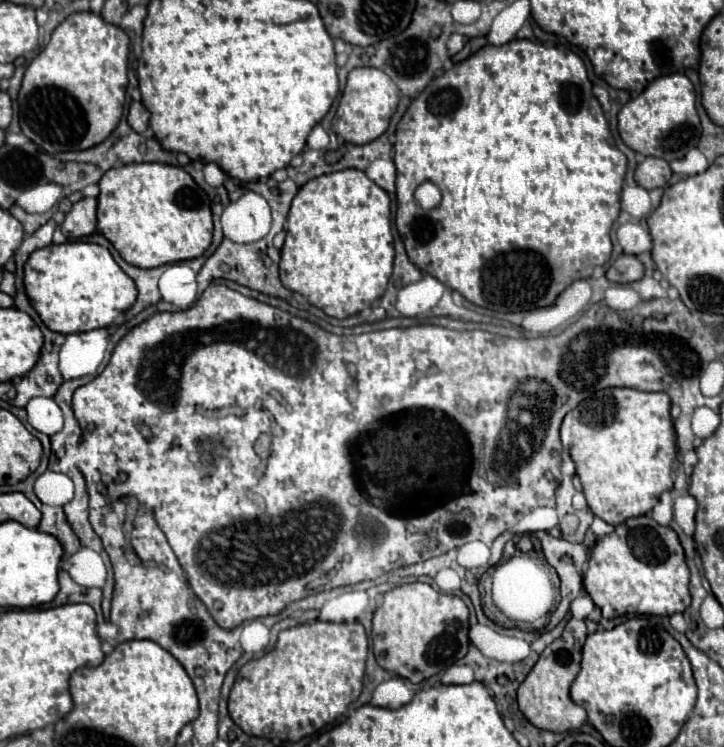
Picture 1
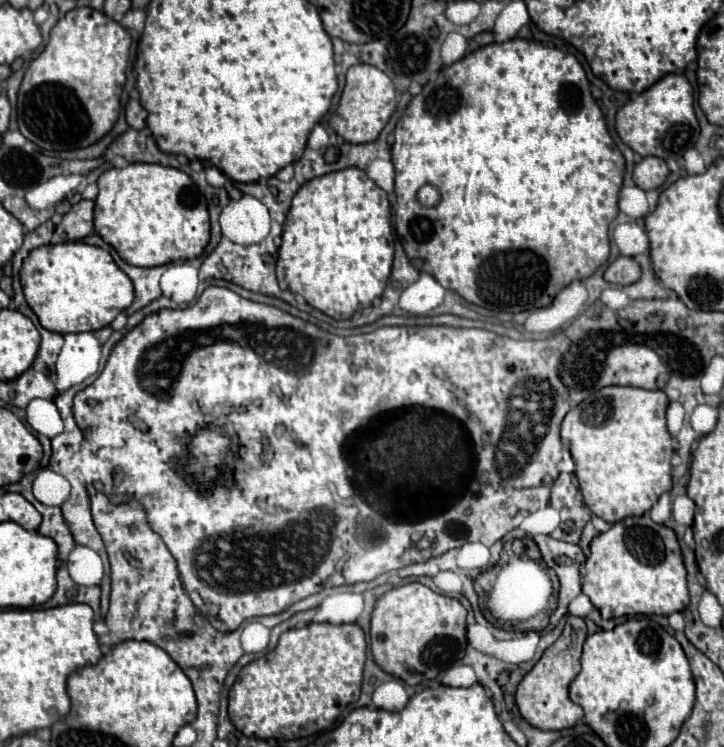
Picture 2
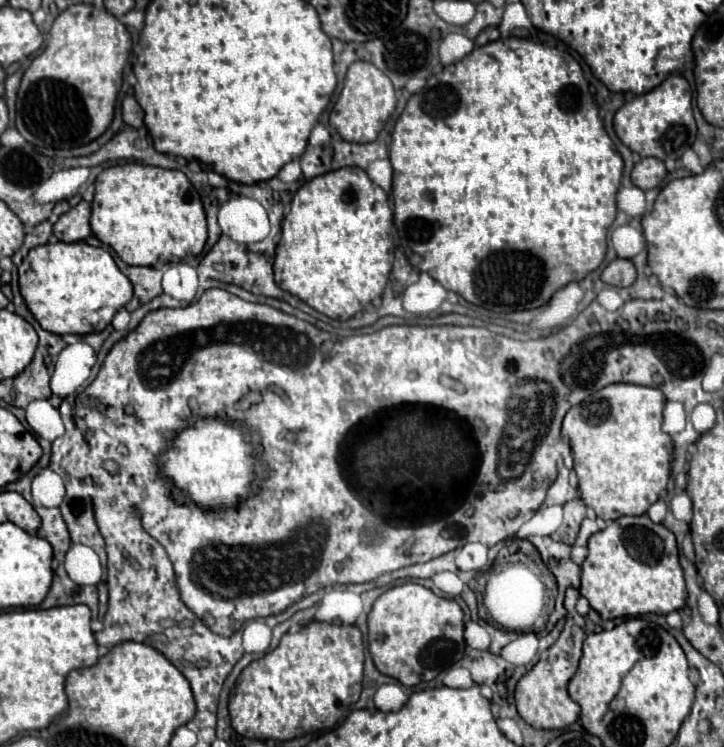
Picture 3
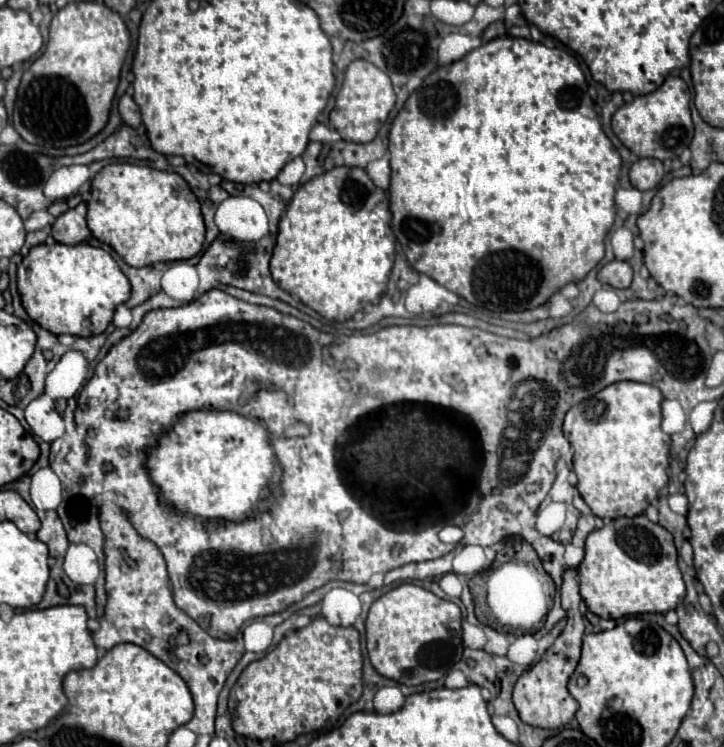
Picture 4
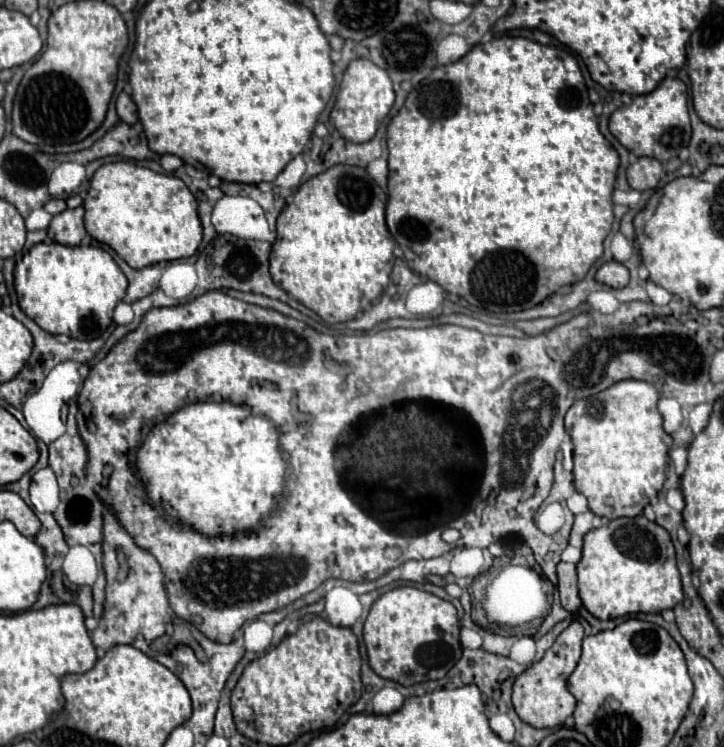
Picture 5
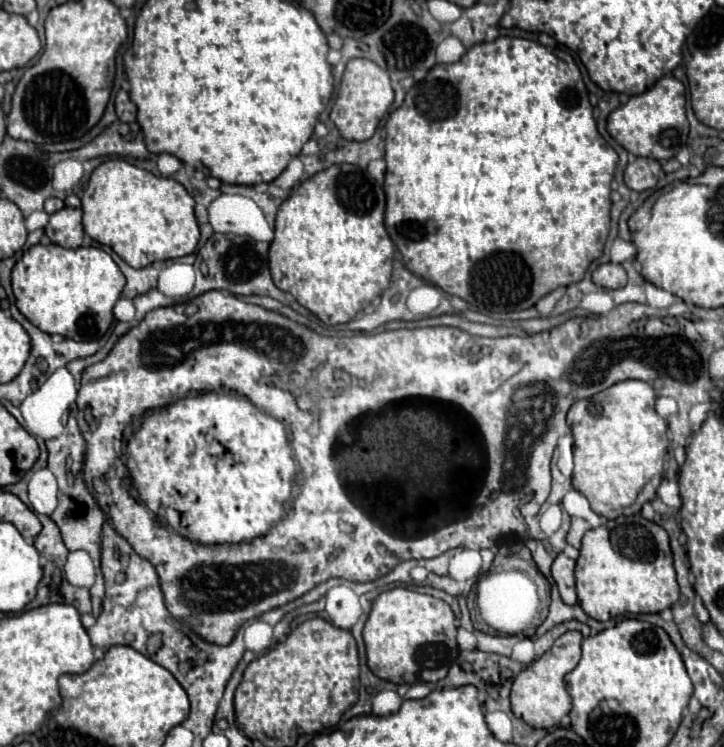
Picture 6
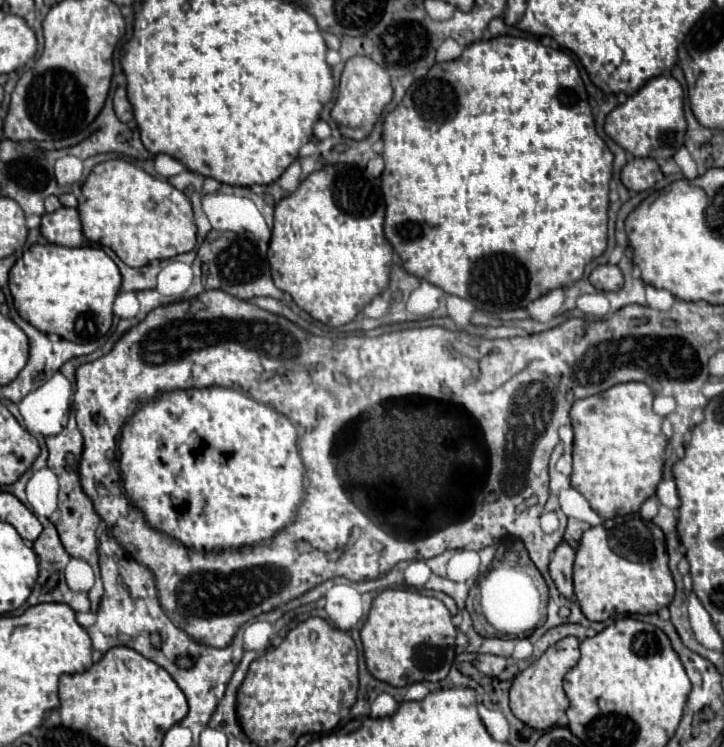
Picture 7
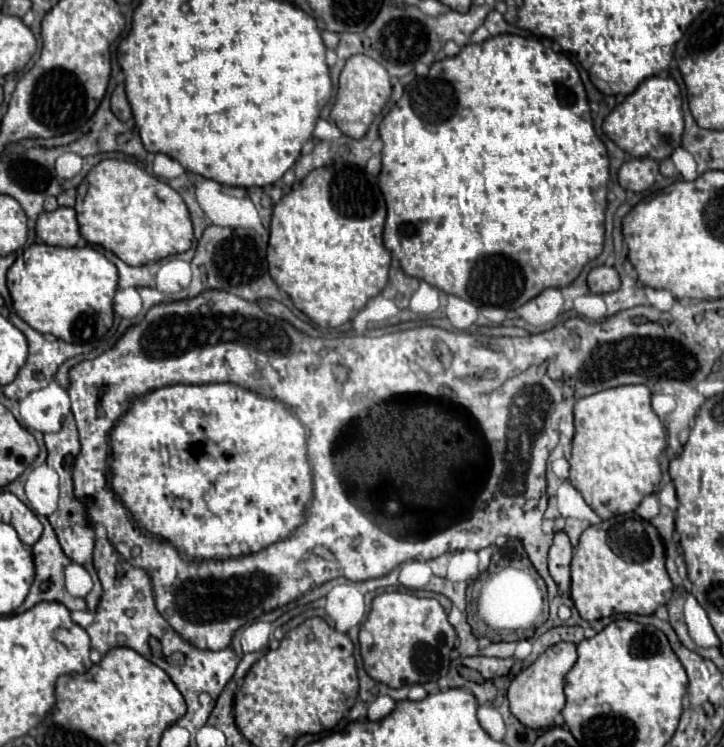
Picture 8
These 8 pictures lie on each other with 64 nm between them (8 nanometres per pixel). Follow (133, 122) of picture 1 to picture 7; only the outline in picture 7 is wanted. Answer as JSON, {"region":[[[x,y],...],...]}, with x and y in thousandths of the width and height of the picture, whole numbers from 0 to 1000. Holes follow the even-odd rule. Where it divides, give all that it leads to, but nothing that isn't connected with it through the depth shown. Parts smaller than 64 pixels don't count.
{"region":[[[163,118],[160,126],[157,126],[157,150],[169,163],[185,161],[185,147],[182,147],[182,139],[177,137],[177,131],[174,131],[171,118]]]}

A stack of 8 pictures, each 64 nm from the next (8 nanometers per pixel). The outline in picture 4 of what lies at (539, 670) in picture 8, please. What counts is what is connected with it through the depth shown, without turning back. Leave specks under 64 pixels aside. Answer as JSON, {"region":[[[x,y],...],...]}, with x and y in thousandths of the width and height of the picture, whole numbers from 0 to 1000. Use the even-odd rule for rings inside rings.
{"region":[[[785,760],[779,766],[773,795],[776,795],[776,814],[785,819],[785,835],[776,843],[776,849],[768,854],[768,859],[749,876],[746,886],[738,889],[732,897],[727,897],[715,908],[710,918],[710,932],[707,932],[710,945],[727,969],[735,969],[740,975],[760,975],[760,977],[782,972],[798,950],[798,940],[790,934],[790,929],[782,921],[801,884],[801,867],[804,867],[804,851],[807,851],[807,833],[798,817],[804,801],[798,795],[798,768],[793,760]]]}

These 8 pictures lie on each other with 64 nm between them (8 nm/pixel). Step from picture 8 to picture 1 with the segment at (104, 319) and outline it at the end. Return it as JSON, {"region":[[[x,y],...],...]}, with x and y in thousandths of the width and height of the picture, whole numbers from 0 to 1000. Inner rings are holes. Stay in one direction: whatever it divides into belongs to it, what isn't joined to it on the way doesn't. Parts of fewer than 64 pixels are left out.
{"region":[[[122,324],[69,327],[47,335],[33,353],[33,386],[58,431],[80,447],[122,444],[152,436],[160,423],[188,404],[188,383],[157,351],[149,332]]]}

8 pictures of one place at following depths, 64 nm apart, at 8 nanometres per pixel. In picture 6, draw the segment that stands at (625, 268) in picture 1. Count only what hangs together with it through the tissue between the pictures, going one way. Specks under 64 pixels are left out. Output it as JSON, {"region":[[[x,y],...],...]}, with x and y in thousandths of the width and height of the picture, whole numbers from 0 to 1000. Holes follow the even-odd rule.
{"region":[[[829,353],[820,364],[818,364],[818,378],[829,386],[837,388],[848,388],[848,386],[859,386],[865,380],[865,364],[856,353]]]}

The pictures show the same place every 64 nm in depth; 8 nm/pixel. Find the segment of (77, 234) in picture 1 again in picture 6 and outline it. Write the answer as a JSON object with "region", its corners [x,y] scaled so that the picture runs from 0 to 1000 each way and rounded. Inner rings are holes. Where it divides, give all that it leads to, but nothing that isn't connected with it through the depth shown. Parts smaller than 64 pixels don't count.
{"region":[[[86,278],[75,284],[61,305],[64,316],[88,332],[108,332],[116,321],[113,305],[113,281],[110,278]]]}

